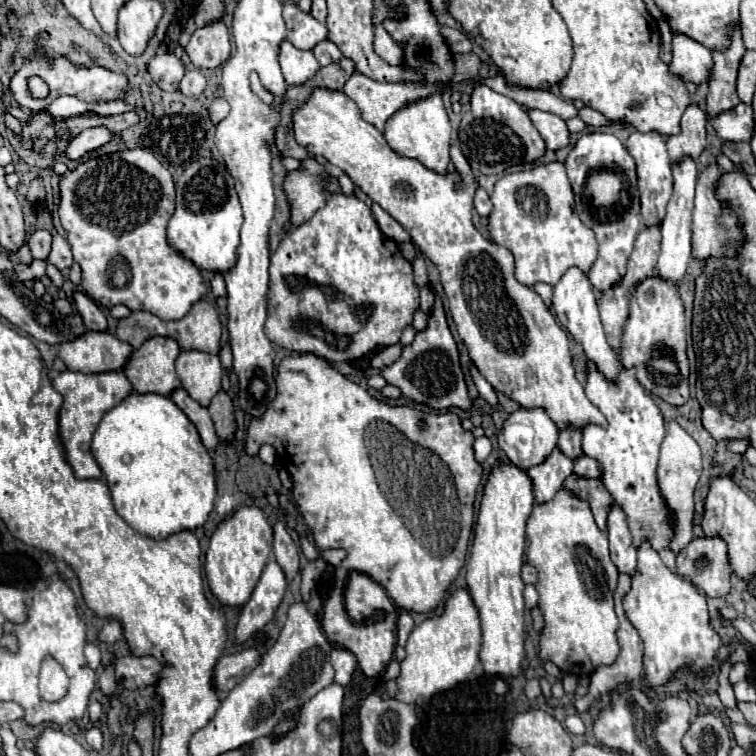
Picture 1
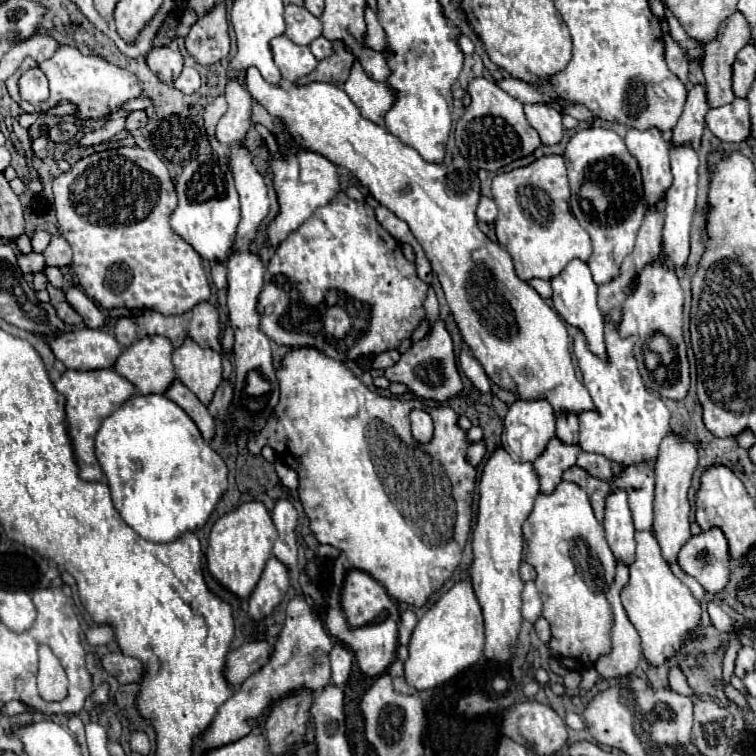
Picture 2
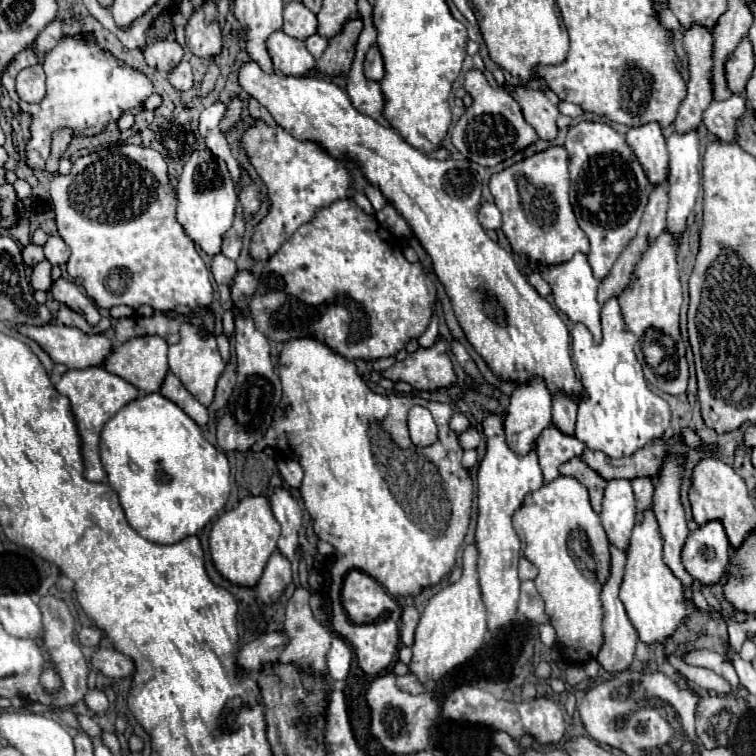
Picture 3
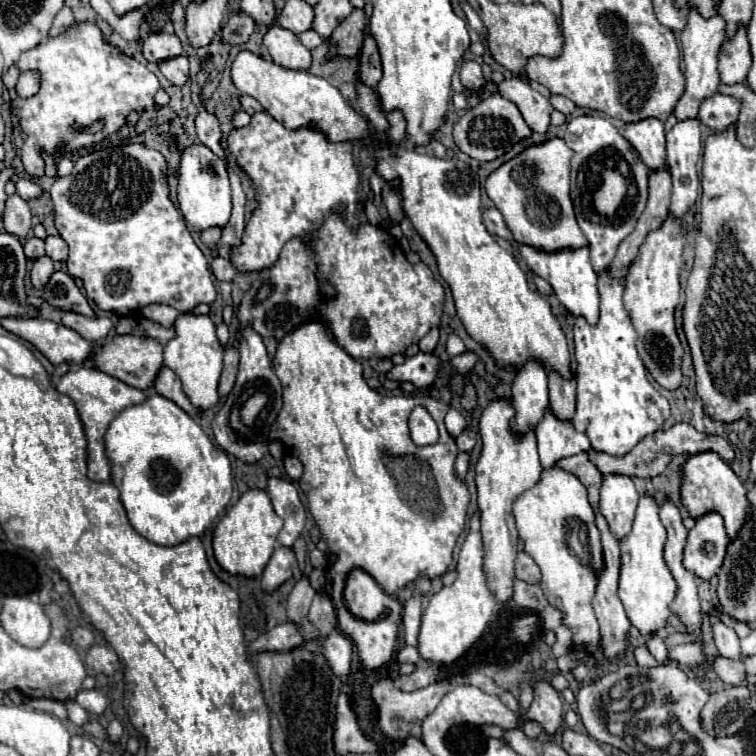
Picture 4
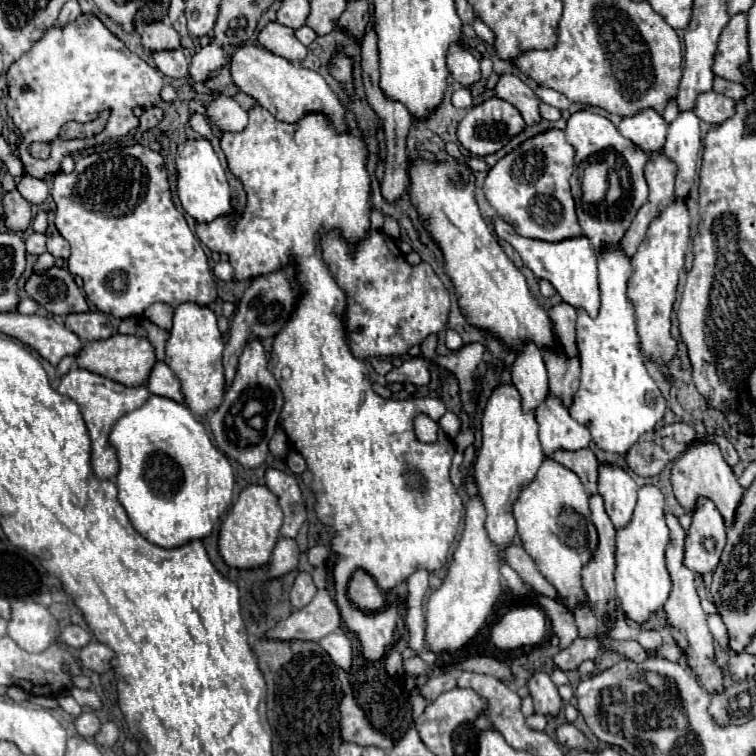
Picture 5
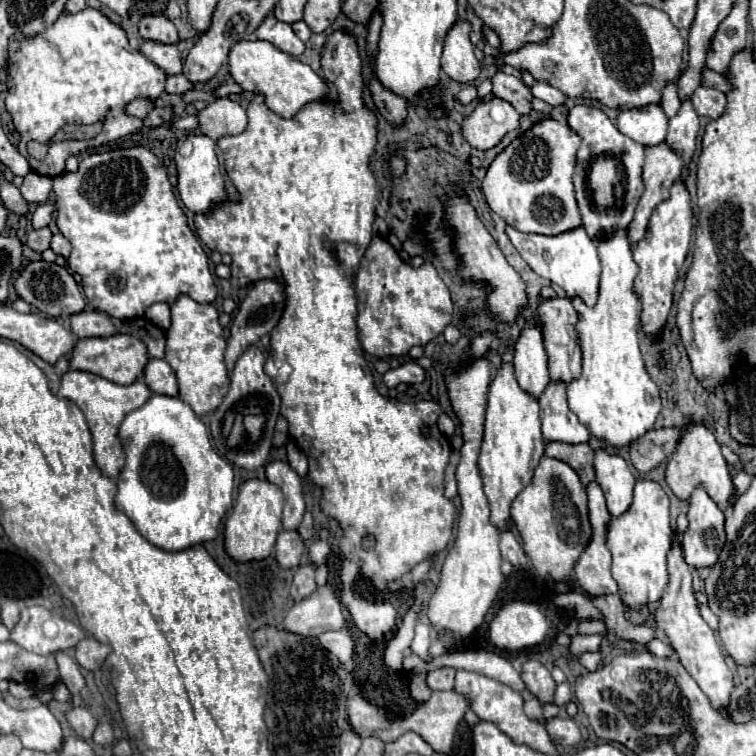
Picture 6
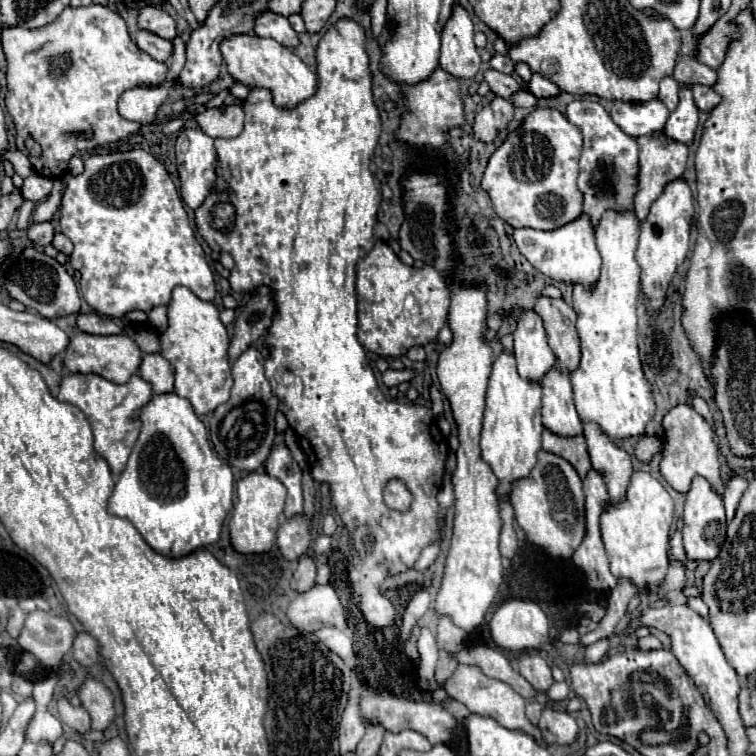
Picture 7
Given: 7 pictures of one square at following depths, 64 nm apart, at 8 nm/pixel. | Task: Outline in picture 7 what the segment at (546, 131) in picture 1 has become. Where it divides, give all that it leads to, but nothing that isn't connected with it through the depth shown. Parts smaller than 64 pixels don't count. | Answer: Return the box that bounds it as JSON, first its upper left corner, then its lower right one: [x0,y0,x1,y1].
[484,70,522,98]

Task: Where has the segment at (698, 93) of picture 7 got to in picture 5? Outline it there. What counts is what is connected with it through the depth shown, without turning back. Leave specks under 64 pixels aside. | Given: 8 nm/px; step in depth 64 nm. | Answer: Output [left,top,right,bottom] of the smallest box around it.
[694,90,736,126]

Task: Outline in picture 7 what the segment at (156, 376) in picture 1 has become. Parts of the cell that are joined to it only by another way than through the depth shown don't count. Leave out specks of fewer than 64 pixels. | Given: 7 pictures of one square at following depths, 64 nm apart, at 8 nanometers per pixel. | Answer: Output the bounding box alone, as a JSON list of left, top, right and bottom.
[64,332,142,384]

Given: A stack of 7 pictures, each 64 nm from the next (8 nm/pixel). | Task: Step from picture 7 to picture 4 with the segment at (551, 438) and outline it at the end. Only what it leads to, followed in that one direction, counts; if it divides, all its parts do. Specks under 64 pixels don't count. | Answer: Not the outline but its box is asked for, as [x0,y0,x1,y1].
[558,454,602,508]

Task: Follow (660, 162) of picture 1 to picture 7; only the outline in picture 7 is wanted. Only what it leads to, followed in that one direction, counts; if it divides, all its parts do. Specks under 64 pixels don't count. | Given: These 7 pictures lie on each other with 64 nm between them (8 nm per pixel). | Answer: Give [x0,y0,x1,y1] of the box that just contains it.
[612,98,668,136]

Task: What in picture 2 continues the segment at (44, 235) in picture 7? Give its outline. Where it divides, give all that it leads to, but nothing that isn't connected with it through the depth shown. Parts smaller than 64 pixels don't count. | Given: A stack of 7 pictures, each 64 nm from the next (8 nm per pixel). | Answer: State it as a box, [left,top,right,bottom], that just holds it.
[17,254,46,274]

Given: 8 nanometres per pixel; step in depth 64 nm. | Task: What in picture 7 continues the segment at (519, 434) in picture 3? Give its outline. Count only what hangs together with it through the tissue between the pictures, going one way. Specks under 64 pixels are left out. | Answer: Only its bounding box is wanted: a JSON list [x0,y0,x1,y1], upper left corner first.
[514,312,554,386]

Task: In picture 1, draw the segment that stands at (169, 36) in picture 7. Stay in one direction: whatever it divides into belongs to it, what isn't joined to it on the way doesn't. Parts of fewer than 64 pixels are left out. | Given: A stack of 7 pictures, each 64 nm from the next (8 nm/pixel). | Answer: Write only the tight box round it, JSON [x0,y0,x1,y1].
[148,52,184,92]

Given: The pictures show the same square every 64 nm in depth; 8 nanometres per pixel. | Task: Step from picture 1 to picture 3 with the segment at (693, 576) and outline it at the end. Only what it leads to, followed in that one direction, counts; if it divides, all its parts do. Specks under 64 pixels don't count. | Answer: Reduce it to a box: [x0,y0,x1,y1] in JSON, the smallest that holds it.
[682,522,730,586]

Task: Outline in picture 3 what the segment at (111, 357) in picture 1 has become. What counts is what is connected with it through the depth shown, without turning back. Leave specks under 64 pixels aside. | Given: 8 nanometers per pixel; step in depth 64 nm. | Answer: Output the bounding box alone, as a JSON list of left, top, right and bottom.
[18,324,114,368]

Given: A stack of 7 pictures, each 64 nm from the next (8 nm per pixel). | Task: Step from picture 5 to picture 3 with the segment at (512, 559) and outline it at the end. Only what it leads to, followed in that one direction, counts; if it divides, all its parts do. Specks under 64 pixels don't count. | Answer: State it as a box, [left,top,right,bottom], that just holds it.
[518,558,538,580]

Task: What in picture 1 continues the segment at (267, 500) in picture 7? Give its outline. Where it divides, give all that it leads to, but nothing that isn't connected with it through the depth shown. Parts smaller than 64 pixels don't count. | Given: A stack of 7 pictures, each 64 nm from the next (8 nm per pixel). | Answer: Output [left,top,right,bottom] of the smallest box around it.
[206,506,272,606]

